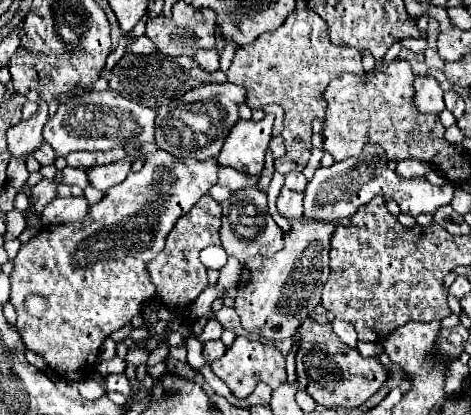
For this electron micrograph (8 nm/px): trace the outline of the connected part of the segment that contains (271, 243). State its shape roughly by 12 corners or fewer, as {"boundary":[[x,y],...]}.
{"boundary":[[240,189],[222,203],[220,239],[242,265],[272,257],[284,233],[268,195]]}

